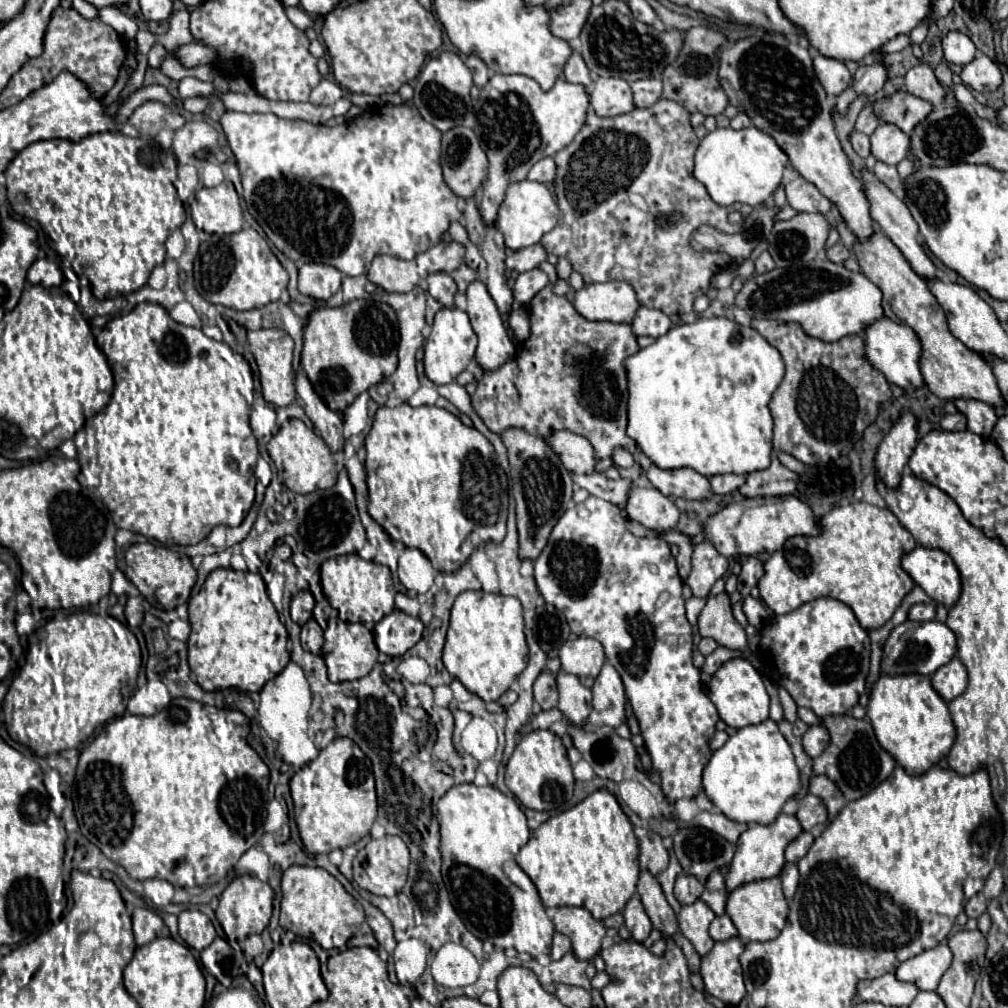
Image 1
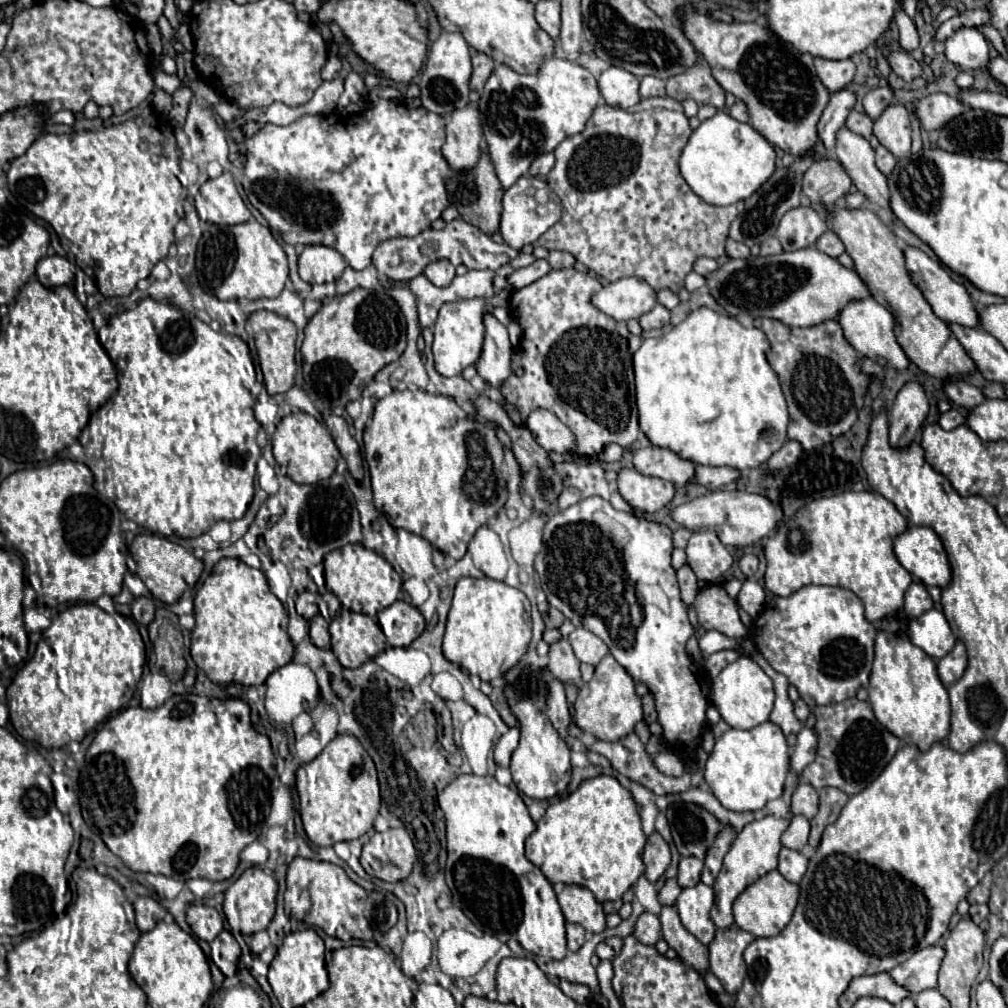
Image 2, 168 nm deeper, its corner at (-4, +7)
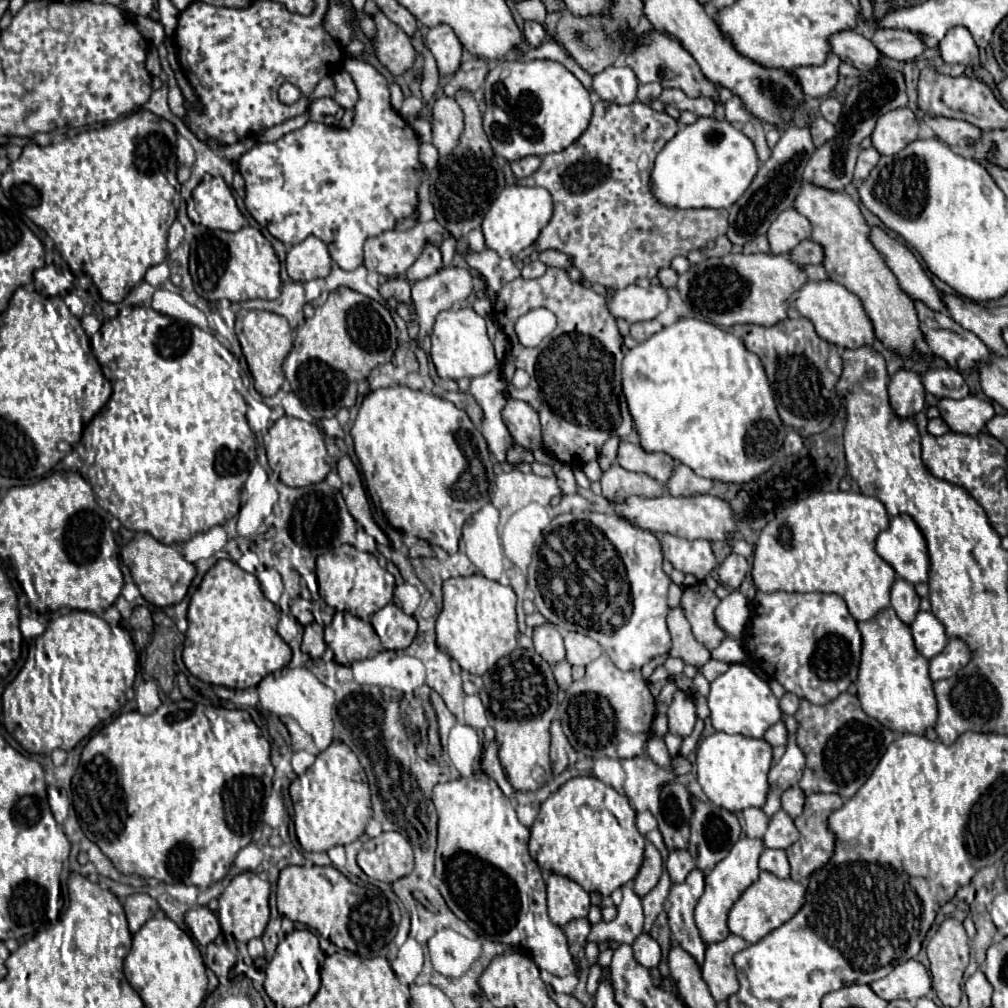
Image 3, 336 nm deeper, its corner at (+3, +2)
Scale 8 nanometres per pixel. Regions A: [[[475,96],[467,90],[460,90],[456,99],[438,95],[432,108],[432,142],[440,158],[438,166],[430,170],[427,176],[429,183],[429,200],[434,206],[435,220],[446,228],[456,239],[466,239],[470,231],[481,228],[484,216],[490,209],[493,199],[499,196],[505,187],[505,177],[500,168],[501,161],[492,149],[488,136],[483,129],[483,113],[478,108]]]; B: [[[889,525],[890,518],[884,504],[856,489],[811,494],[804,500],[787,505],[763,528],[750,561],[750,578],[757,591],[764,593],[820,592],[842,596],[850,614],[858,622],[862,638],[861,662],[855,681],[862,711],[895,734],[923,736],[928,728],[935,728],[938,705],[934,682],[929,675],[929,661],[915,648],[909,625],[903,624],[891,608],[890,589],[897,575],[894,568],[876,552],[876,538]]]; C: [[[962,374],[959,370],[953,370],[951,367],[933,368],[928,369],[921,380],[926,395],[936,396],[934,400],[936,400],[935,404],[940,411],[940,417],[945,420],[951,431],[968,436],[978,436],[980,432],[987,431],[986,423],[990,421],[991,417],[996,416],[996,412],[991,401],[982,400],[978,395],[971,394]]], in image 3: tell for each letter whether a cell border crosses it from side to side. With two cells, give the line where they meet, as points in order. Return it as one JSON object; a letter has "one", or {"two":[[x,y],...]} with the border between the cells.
{"A":{"two":[[455,99],[463,111],[463,128],[457,144],[447,155],[440,157]]},"B":{"two":[[890,607],[888,606],[878,611],[870,619],[858,622]]},"C":{"two":[[971,394],[959,399],[942,397],[936,400]]}}

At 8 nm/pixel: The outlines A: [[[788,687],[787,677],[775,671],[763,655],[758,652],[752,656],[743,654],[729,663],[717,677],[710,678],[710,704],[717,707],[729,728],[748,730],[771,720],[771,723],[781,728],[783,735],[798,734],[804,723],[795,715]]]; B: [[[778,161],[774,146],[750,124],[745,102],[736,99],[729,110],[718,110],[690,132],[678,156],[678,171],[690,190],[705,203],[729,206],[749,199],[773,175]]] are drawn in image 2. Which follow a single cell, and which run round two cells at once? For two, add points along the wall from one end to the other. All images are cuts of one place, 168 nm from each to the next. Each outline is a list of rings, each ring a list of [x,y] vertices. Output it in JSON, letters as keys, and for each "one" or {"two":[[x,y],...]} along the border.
{"A":{"two":[[752,656],[752,660],[769,677],[773,684],[774,700],[769,714],[770,719]]},"B":{"two":[[727,111],[734,118],[749,123]]}}

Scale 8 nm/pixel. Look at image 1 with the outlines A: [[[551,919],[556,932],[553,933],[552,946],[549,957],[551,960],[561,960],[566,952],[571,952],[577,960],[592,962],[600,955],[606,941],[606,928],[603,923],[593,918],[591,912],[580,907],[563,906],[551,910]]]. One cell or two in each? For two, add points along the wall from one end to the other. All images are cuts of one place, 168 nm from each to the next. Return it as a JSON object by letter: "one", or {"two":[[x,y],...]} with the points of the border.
{"A":{"two":[[556,932],[559,931],[568,939],[570,951]]}}

